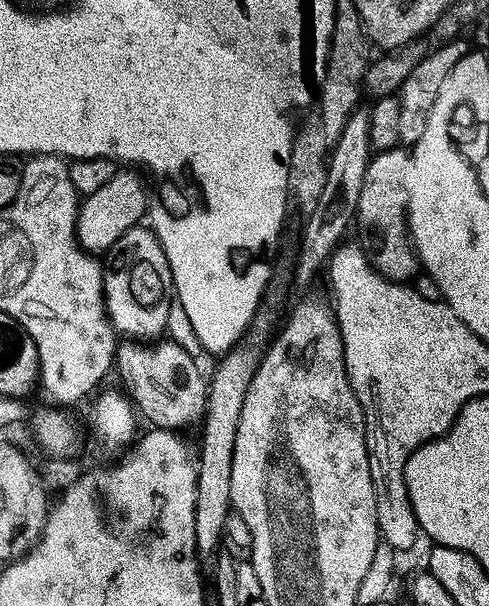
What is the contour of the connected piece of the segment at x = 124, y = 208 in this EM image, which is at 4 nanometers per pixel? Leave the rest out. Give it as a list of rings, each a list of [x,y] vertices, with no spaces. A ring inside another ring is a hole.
[[[117,171],[104,187],[81,200],[80,211],[76,216],[76,239],[81,249],[93,255],[103,254],[111,249],[118,238],[126,235],[126,231],[145,220],[150,193],[143,180],[145,178],[139,172]]]

